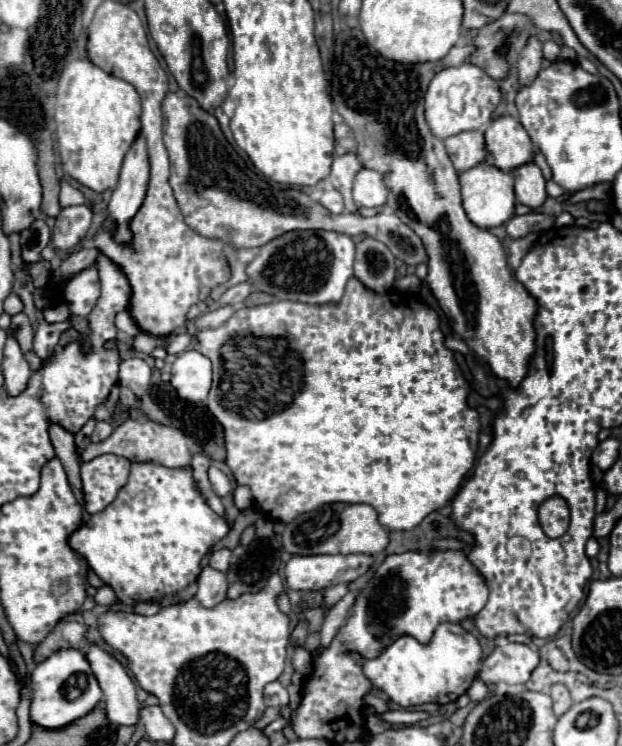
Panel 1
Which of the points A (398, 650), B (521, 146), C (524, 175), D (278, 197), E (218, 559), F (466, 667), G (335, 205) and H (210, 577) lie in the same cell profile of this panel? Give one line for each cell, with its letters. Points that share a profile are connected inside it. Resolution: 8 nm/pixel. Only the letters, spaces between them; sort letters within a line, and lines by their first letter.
A F
B
C
D
E
G
H

